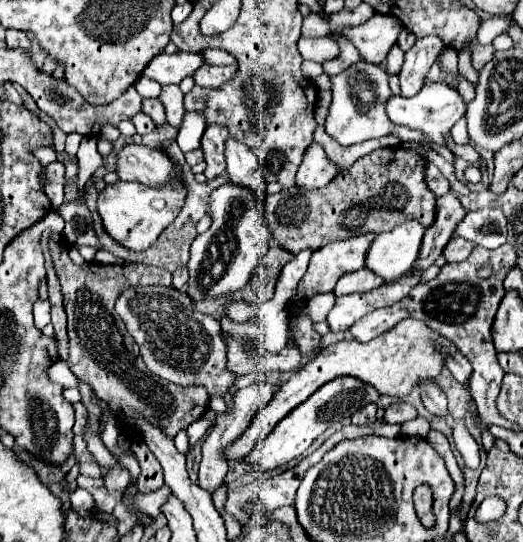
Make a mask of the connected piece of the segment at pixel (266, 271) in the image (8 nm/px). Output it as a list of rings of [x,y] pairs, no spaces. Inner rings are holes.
[[[276,243],[270,247],[268,255],[264,259],[260,259],[258,267],[254,269],[252,277],[250,277],[250,283],[246,285],[246,289],[234,293],[232,297],[234,299],[240,299],[240,301],[246,301],[250,305],[254,303],[262,303],[266,299],[272,299],[274,295],[274,281],[276,277],[280,275],[282,267],[292,259],[292,253],[284,251],[282,247],[276,247]]]

